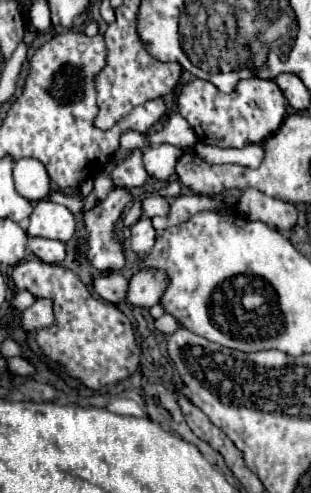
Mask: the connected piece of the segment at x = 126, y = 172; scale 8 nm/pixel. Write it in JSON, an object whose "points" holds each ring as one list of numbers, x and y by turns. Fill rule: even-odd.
{"points":[[138,148,138,150,132,150,130,156,126,156,124,160,120,160,112,172,110,172,110,178,114,182,114,186,122,186,122,188,140,188,148,174,144,170,144,164,142,164,142,152,144,148]]}

